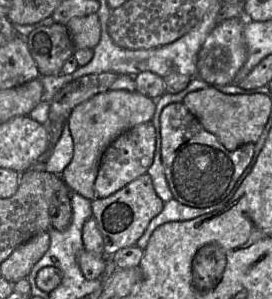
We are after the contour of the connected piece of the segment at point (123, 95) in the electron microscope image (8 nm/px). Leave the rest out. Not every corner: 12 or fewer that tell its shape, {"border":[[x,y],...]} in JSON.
{"border":[[108,90],[66,123],[73,158],[60,176],[94,200],[103,153],[151,122],[156,100]]}

